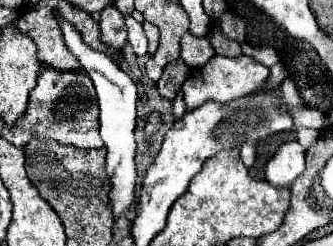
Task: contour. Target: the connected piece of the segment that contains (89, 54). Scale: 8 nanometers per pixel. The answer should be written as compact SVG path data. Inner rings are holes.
M59 19L65 43L69 47L69 51L79 59L83 71L91 77L91 81L95 83L97 89L97 97L99 97L99 121L101 121L101 139L105 141L105 149L107 149L107 173L111 177L111 209L113 209L113 217L121 217L125 215L127 209L133 207L133 191L135 191L135 179L137 179L137 169L135 169L135 101L137 101L137 87L135 83L111 61L109 55L99 53L95 49L91 49L89 45L83 43L79 31Z

